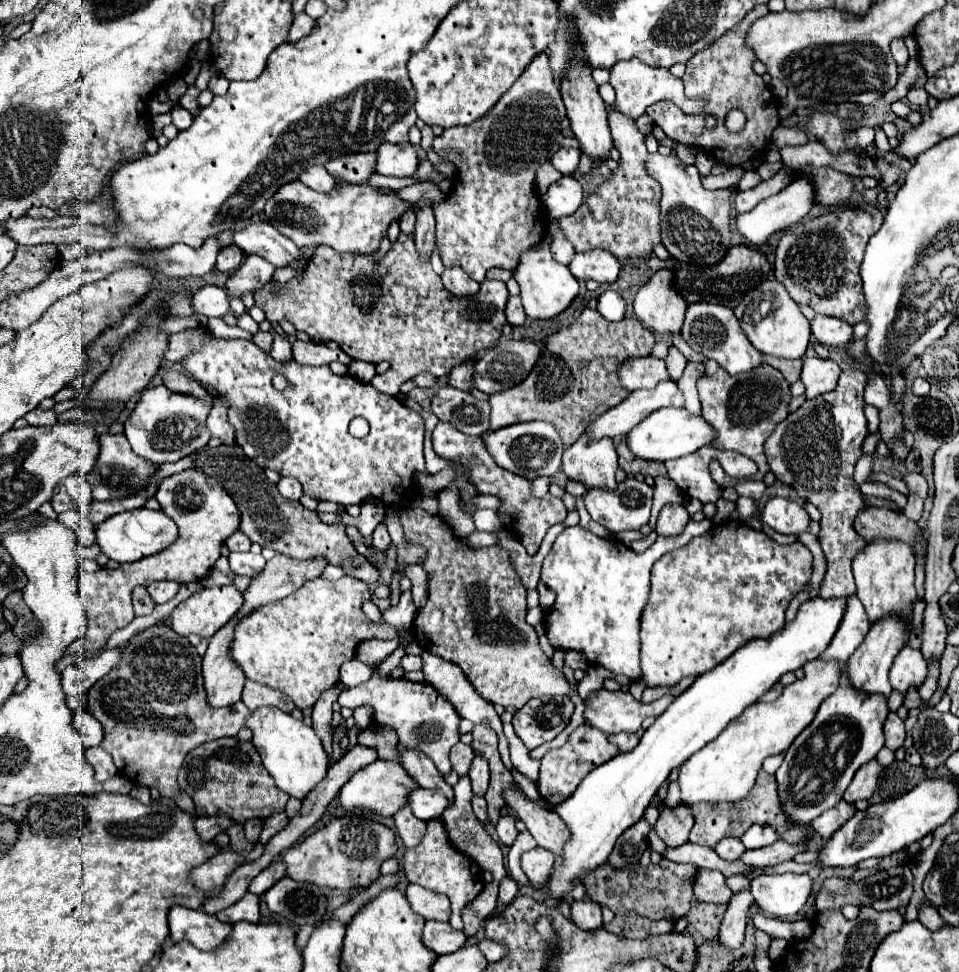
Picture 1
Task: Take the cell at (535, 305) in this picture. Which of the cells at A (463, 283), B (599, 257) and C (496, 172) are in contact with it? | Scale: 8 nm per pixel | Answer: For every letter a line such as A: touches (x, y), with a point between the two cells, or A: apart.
A: apart
B: touches (572, 274)
C: touches (526, 249)

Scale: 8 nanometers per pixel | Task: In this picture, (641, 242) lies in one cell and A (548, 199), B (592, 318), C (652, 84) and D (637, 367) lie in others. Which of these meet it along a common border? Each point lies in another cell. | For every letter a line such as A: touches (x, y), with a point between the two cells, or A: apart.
A: touches (574, 211)
B: apart
C: touches (622, 112)
D: apart

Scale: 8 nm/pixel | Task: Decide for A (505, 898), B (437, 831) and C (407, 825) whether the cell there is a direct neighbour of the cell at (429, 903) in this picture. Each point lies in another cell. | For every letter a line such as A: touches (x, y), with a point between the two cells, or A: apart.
A: apart
B: touches (436, 892)
C: apart

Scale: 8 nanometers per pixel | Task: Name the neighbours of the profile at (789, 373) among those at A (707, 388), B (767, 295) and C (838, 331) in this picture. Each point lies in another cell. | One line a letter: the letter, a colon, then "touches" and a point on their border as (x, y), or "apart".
A: touches (780, 372)
B: touches (780, 357)
C: apart

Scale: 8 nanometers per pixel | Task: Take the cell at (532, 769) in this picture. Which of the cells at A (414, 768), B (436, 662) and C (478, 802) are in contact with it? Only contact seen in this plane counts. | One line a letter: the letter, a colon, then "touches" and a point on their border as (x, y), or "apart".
A: apart
B: touches (507, 745)
C: apart

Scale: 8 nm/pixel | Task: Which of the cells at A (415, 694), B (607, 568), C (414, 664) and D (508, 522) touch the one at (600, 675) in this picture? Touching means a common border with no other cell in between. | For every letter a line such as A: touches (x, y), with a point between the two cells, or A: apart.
A: apart
B: touches (602, 667)
C: apart
D: apart

